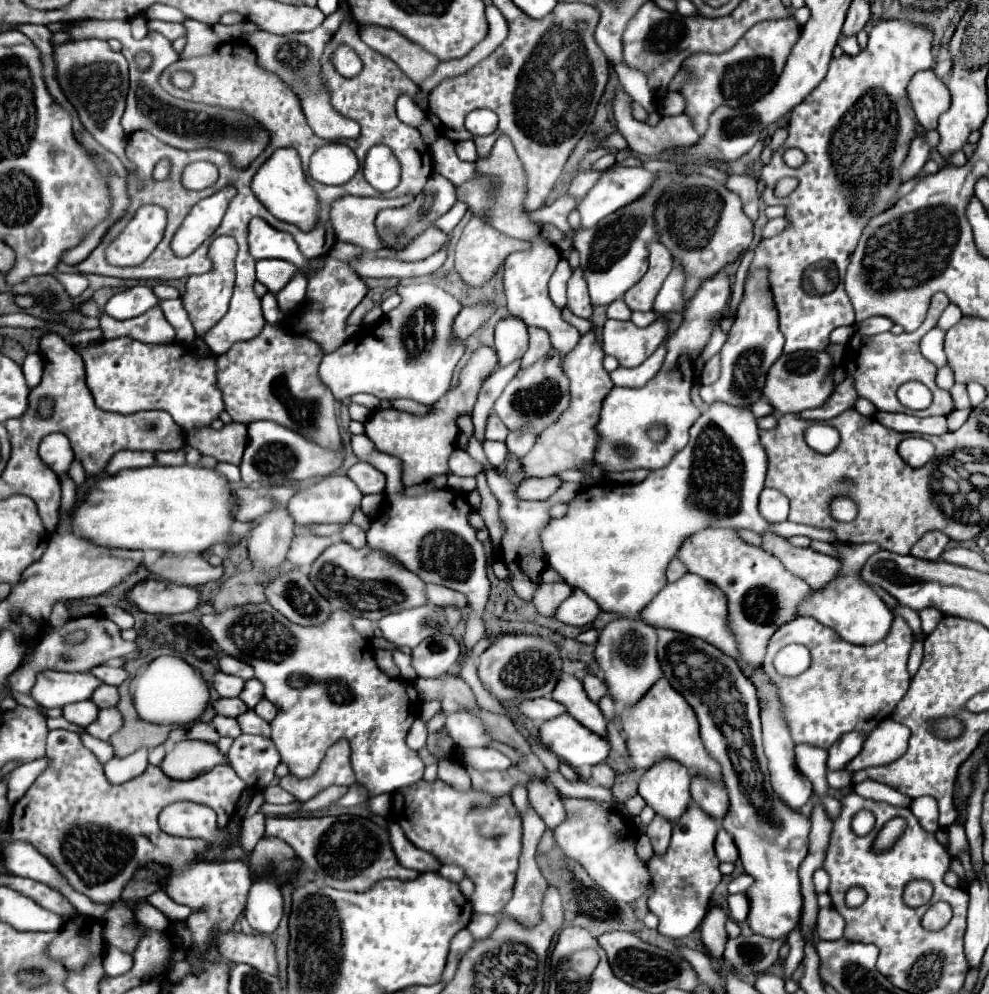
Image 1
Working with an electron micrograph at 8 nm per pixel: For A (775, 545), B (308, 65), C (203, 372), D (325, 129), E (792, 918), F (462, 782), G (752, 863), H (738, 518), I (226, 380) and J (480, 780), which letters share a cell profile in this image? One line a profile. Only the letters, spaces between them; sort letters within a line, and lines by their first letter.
A
B D
C
E G
F
H
I
J

